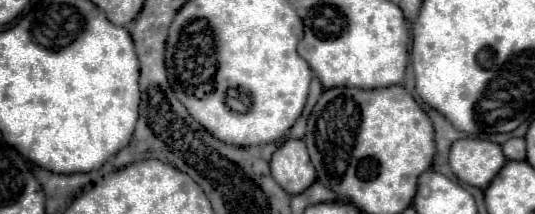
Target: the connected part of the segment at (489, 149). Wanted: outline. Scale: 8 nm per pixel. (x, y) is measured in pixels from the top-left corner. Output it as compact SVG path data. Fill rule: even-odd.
M462 138L450 148L450 168L458 180L486 188L506 164L502 148L480 138Z

